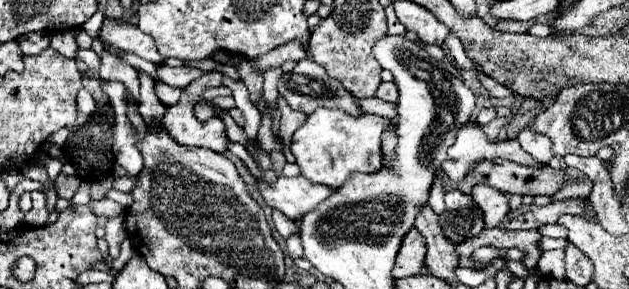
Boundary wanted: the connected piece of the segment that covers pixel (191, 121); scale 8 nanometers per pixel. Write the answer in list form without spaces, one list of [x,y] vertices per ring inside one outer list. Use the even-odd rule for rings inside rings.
[[[210,70],[210,72],[204,72],[202,78],[196,78],[194,82],[190,82],[190,86],[186,88],[186,92],[182,94],[180,102],[176,106],[170,106],[164,114],[164,126],[168,126],[168,132],[184,146],[202,146],[202,148],[210,148],[214,152],[226,152],[228,150],[228,144],[230,144],[230,138],[226,134],[226,128],[221,118],[217,117],[215,122],[212,122],[214,118],[209,119],[206,123],[202,124],[198,118],[192,114],[192,106],[196,104],[196,100],[202,98],[202,90],[206,90],[208,86],[222,86],[222,78],[224,74],[218,72],[218,70]]]

